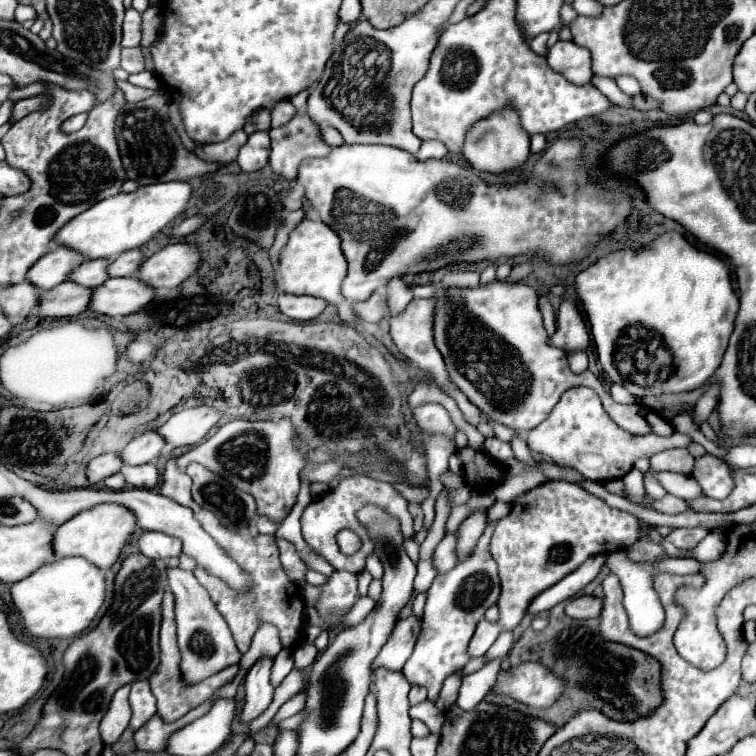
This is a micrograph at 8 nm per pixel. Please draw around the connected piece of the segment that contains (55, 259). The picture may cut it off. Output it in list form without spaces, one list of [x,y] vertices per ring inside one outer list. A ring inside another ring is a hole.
[[[58,247],[56,251],[46,253],[42,259],[38,259],[30,271],[28,271],[28,281],[36,285],[42,291],[48,291],[64,281],[68,281],[68,275],[84,263],[86,257],[74,249],[68,247]]]

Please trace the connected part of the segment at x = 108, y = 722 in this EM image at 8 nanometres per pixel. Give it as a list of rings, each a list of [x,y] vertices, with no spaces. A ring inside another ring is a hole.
[[[124,685],[122,689],[118,689],[114,693],[110,709],[100,723],[100,735],[106,745],[114,745],[120,739],[120,735],[124,733],[124,729],[128,727],[128,721],[130,721],[128,693],[130,693],[130,685]]]

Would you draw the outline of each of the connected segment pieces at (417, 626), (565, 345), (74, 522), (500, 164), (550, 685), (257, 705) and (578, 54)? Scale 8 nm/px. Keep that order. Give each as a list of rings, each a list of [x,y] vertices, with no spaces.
[[[414,615],[400,619],[400,623],[396,623],[396,631],[392,633],[392,639],[384,645],[384,649],[376,657],[374,669],[388,667],[392,671],[402,671],[404,661],[408,661],[412,655],[420,629],[422,629],[422,619]]]
[[[574,299],[562,301],[556,319],[556,333],[548,339],[548,343],[564,351],[576,351],[588,347],[588,329]]]
[[[102,503],[74,515],[72,519],[68,519],[64,525],[58,527],[54,541],[56,557],[84,557],[100,569],[110,569],[120,557],[124,545],[134,535],[134,531],[136,531],[136,517],[130,509],[118,503]]]
[[[512,109],[508,111],[496,111],[496,115],[490,115],[488,119],[482,119],[472,129],[472,135],[468,135],[462,155],[468,159],[468,163],[484,173],[492,175],[504,175],[512,173],[524,167],[528,155],[530,155],[530,139],[520,131],[516,123],[516,113]]]
[[[528,661],[516,669],[500,671],[494,689],[532,709],[544,709],[560,697],[562,683],[542,663]]]
[[[260,657],[246,673],[246,703],[240,713],[240,719],[244,723],[256,719],[272,703],[274,695],[274,685],[270,683],[272,663],[274,657]]]
[[[558,41],[548,49],[546,55],[548,67],[556,73],[562,73],[570,83],[584,85],[592,79],[592,59],[590,51],[576,45],[574,41]]]

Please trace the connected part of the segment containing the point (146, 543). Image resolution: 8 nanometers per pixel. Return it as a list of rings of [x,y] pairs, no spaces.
[[[144,531],[138,537],[140,553],[150,559],[170,559],[180,557],[180,539],[158,531]]]

